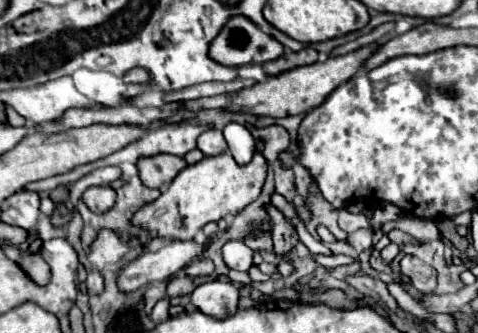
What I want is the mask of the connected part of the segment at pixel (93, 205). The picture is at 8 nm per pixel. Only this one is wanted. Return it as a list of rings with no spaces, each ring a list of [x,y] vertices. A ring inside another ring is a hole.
[[[93,186],[83,192],[83,202],[95,214],[111,210],[115,204],[115,190],[111,186]]]

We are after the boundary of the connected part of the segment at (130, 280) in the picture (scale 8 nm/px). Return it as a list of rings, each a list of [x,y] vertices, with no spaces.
[[[173,240],[171,244],[163,246],[157,252],[141,254],[137,260],[129,262],[119,274],[119,290],[121,292],[135,292],[139,288],[149,286],[155,280],[167,280],[177,270],[189,266],[195,258],[203,254],[207,244],[199,242],[179,242]]]

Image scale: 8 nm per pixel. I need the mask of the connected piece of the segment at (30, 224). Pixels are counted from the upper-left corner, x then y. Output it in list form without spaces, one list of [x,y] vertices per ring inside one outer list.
[[[19,190],[1,204],[1,222],[5,224],[33,232],[37,218],[39,218],[39,196],[35,192]]]

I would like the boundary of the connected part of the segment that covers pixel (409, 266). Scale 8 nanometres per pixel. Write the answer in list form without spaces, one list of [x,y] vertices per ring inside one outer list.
[[[405,256],[401,262],[399,262],[399,268],[401,272],[411,280],[411,284],[421,292],[421,294],[433,294],[435,292],[435,286],[437,286],[437,272],[421,262],[419,258],[415,256]]]

